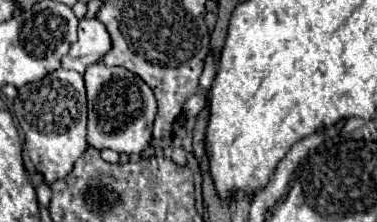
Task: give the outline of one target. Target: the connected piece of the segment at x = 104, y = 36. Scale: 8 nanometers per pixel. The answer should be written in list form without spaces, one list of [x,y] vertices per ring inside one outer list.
[[[80,19],[78,41],[70,49],[70,55],[62,59],[62,67],[84,73],[90,65],[100,63],[100,59],[110,49],[112,49],[112,37],[106,25],[98,19]]]

